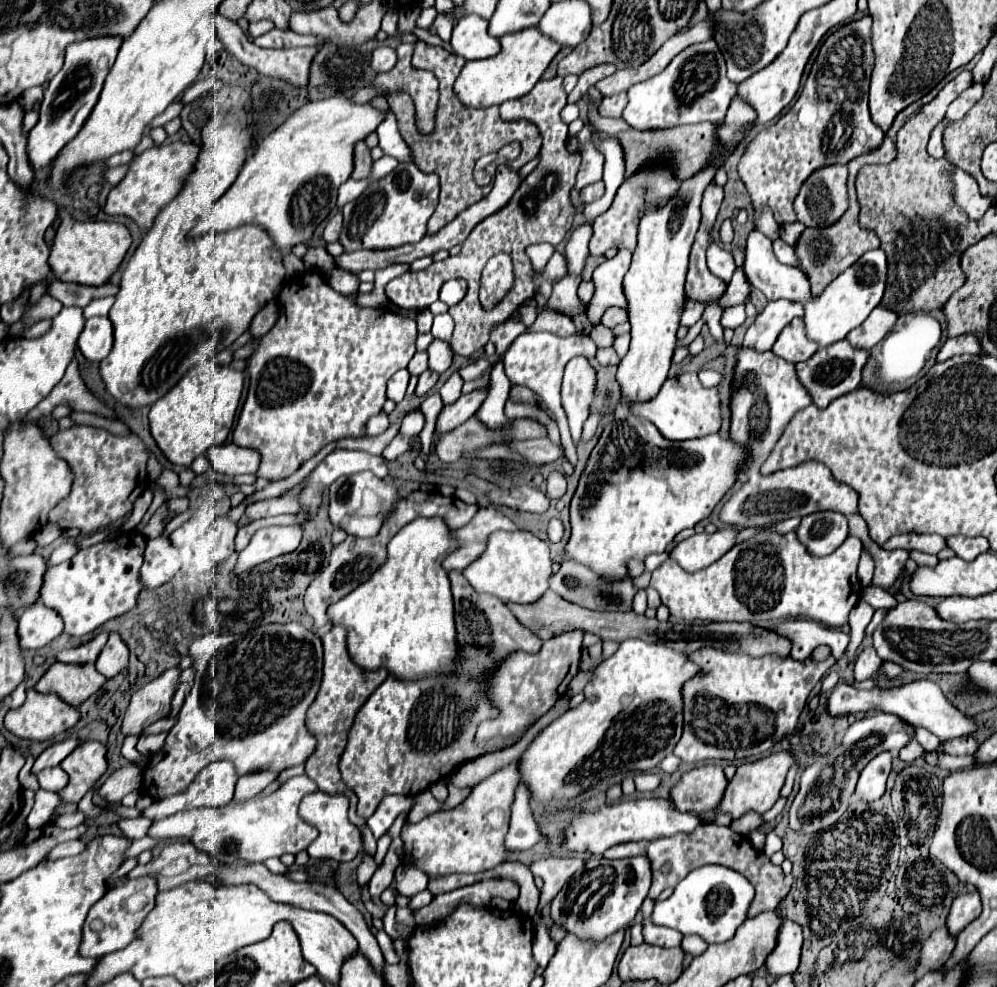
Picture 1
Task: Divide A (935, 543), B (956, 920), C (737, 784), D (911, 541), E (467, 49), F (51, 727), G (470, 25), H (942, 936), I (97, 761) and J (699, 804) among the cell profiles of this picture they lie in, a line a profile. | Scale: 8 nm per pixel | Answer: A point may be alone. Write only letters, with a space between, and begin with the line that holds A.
A D
B
C
E G
F
H
I
J

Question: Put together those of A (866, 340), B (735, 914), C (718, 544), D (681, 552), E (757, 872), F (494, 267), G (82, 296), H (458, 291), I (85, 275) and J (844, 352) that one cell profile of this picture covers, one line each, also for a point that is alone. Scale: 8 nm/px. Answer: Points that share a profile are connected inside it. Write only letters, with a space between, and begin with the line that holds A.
A
B
C D
E
F
G
H
I
J

